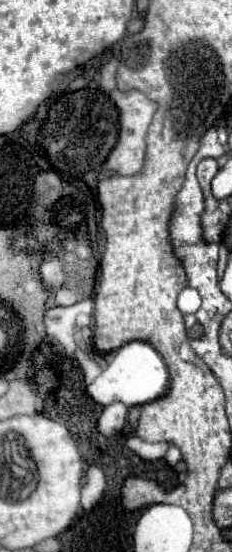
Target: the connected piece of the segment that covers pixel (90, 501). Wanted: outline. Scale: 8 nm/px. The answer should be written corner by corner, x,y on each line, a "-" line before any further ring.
96,465
88,467
86,483
82,487
82,509
92,511
92,507
96,507
98,501
102,499
104,489
106,489
106,477
104,477
102,469

